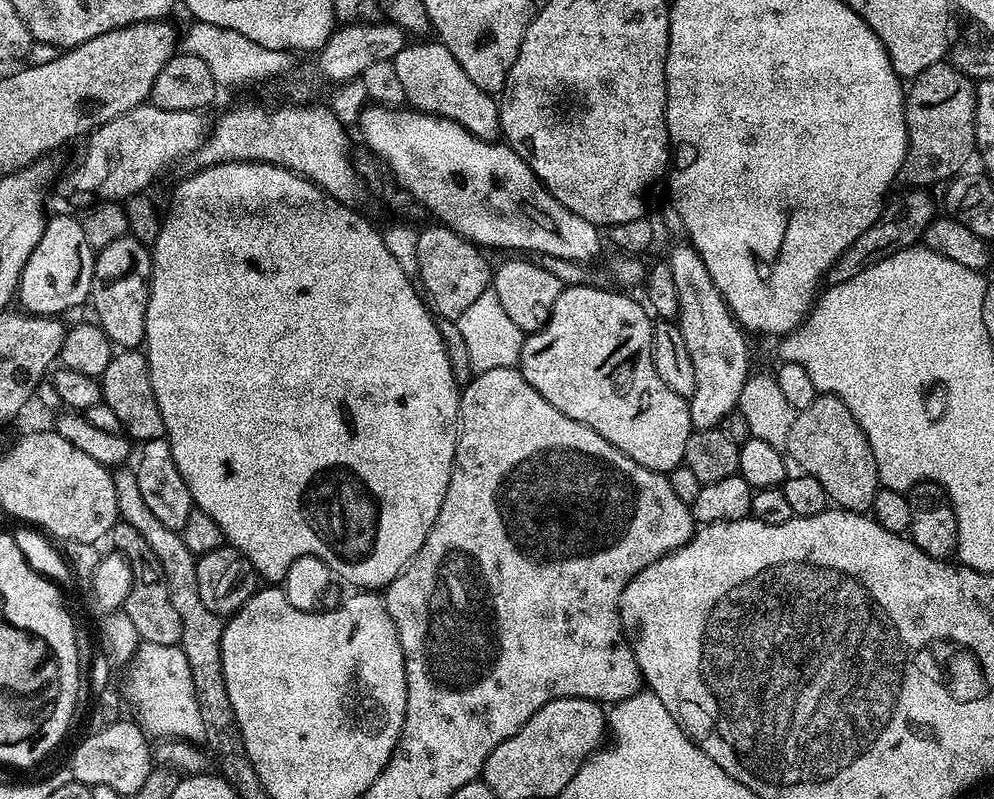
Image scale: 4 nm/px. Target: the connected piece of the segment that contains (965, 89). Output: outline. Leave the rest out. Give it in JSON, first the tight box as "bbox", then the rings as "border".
{"bbox":[904,62,976,184],"border":[[[950,62],[930,66],[907,85],[904,117],[908,127],[906,168],[918,179],[928,184],[935,180],[951,181],[971,156],[973,159],[976,152],[976,84]]]}

